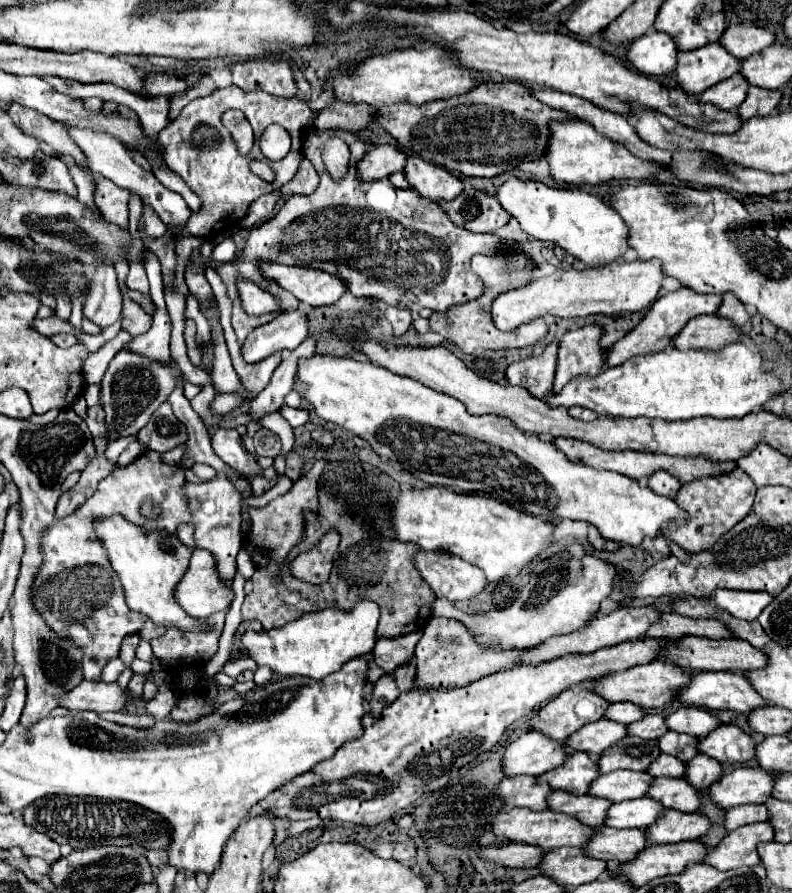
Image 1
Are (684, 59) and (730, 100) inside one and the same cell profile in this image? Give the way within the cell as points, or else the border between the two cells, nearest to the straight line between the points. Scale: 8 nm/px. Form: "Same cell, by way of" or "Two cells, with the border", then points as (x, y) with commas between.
Two cells, with the border (698, 97), (705, 90), (711, 88), (711, 86), (739, 73)

